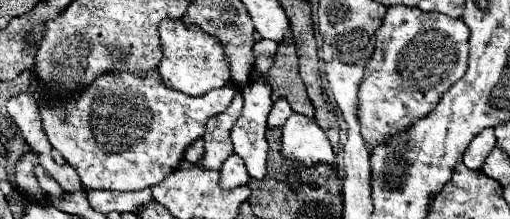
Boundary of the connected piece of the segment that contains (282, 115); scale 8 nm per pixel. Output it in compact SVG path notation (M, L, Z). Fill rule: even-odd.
M278 99L278 101L272 105L272 111L270 111L270 115L268 115L268 127L270 127L270 129L282 127L282 125L288 121L290 115L292 115L292 109L290 109L290 105L286 103L286 99Z

